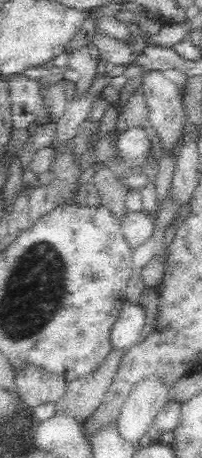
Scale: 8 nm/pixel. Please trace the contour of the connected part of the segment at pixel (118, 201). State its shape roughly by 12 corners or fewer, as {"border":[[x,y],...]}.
{"border":[[96,165],[91,182],[101,203],[119,220],[128,213],[128,186]]}

